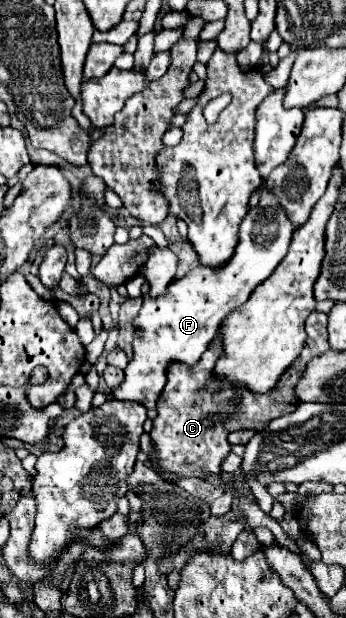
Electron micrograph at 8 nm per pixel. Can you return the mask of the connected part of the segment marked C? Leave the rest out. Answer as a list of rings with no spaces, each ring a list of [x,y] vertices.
[[[312,312],[308,316],[308,340],[300,358],[296,358],[294,364],[282,374],[276,388],[266,394],[252,394],[244,388],[230,388],[226,382],[222,384],[220,380],[216,380],[212,370],[204,370],[200,366],[190,368],[178,362],[172,364],[168,368],[166,388],[158,400],[158,416],[154,418],[154,428],[150,432],[150,440],[156,448],[156,460],[152,460],[152,466],[160,472],[160,476],[168,482],[176,482],[176,476],[204,478],[208,474],[220,474],[220,464],[230,454],[230,432],[240,428],[256,428],[258,432],[262,432],[270,424],[270,420],[294,412],[298,404],[294,386],[304,374],[306,364],[330,348],[326,338],[326,322],[328,316],[322,312]]]

